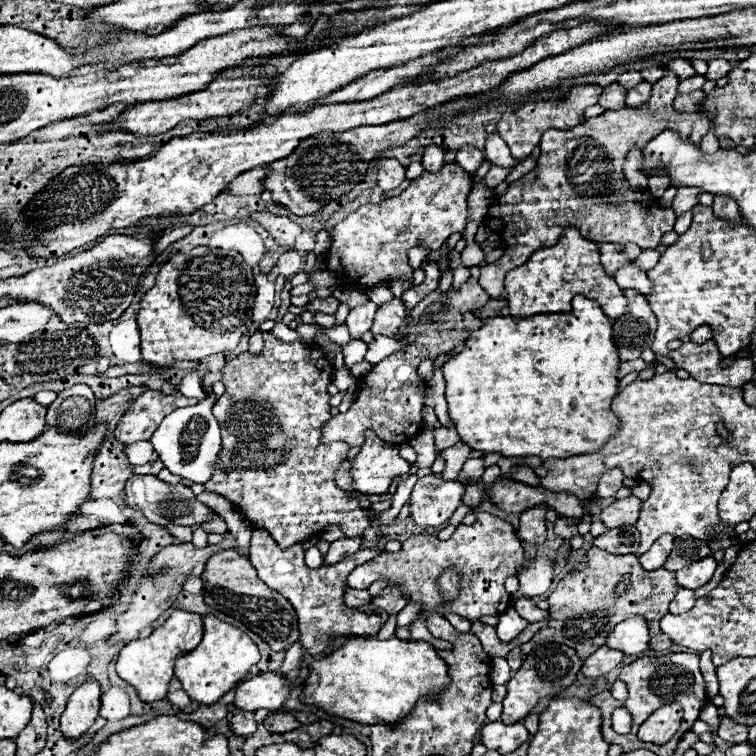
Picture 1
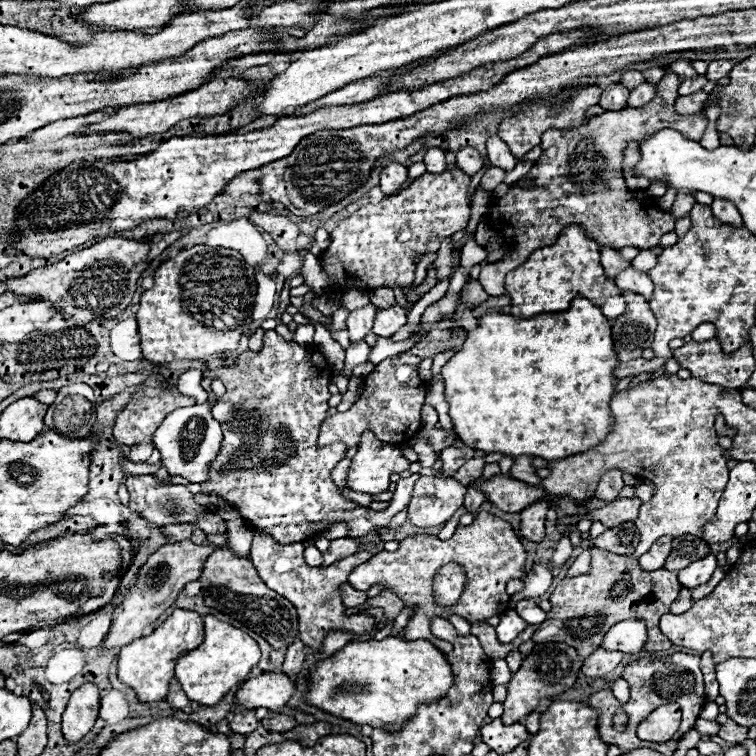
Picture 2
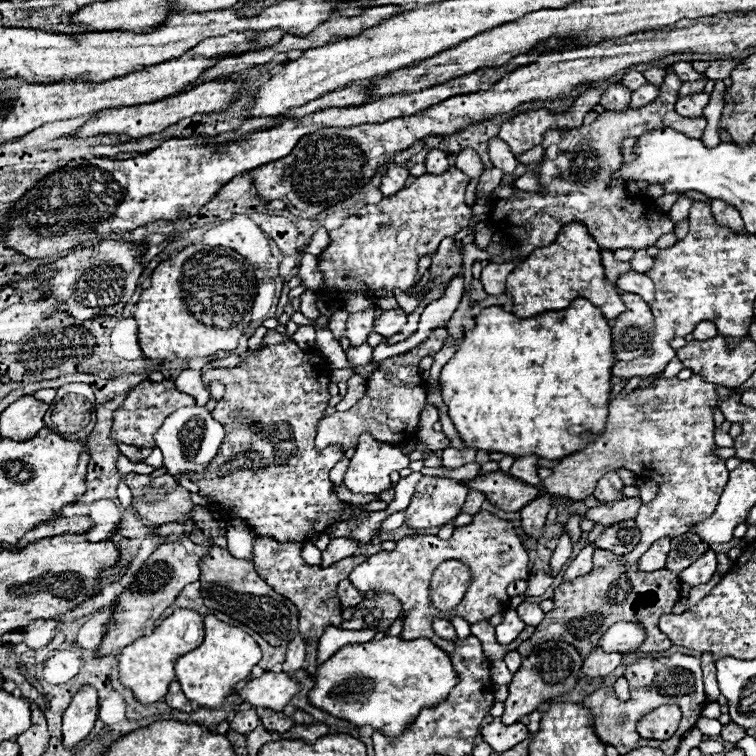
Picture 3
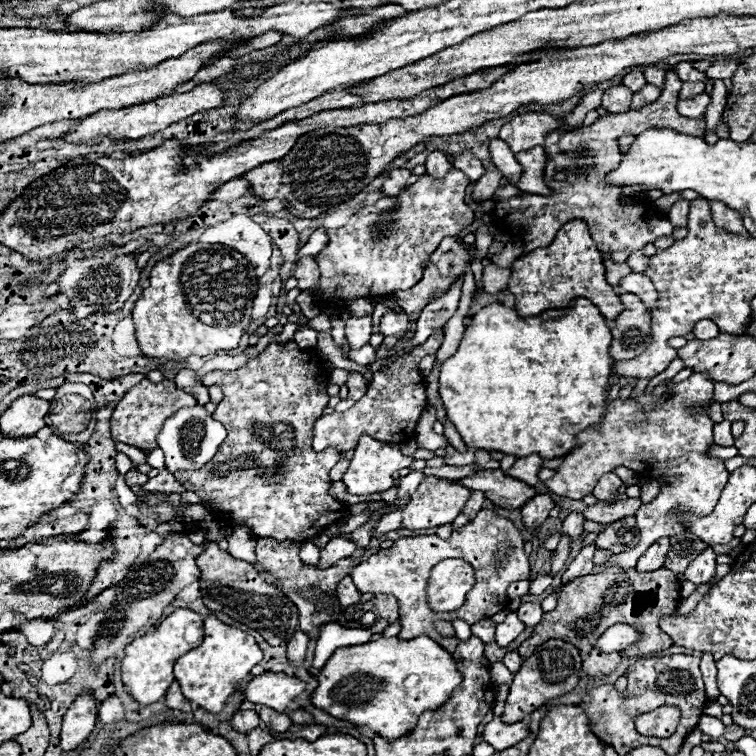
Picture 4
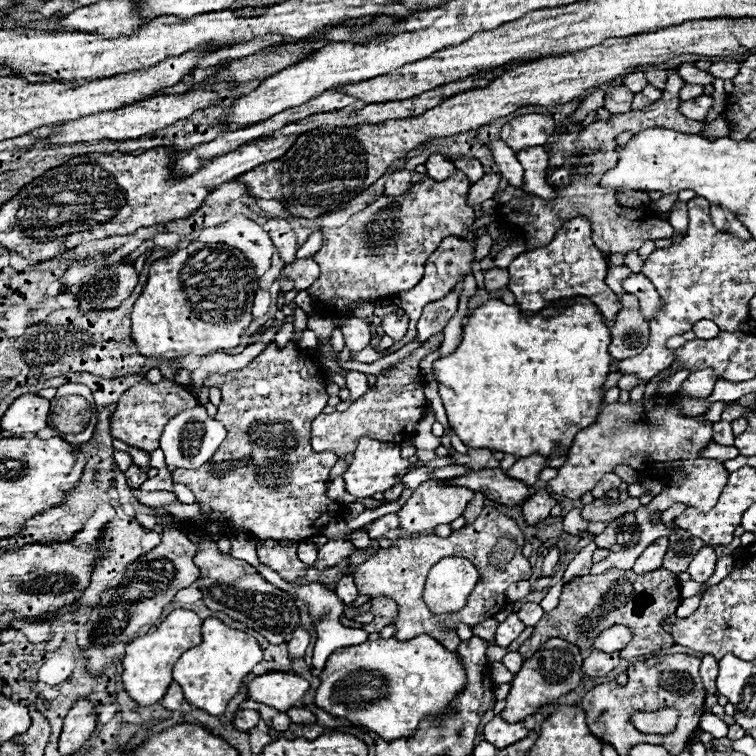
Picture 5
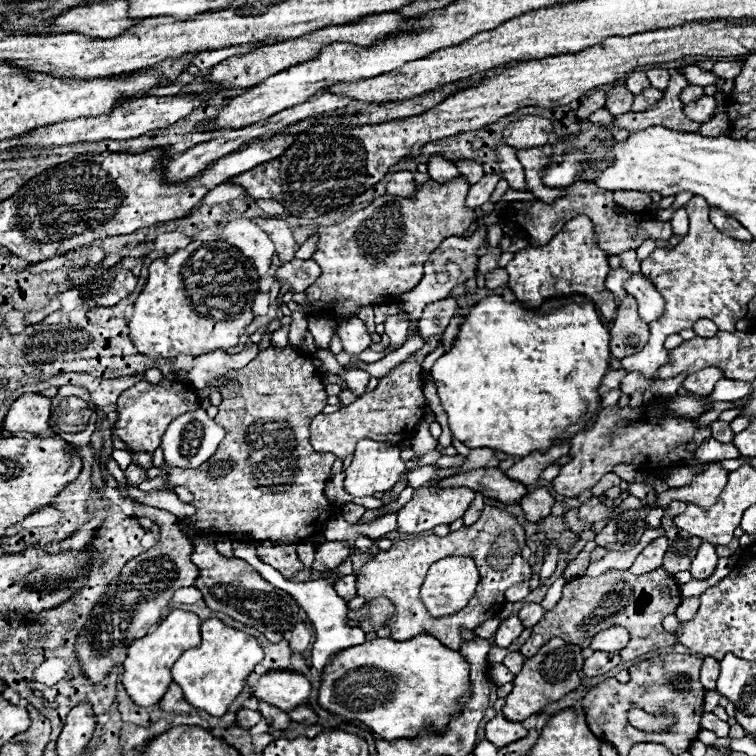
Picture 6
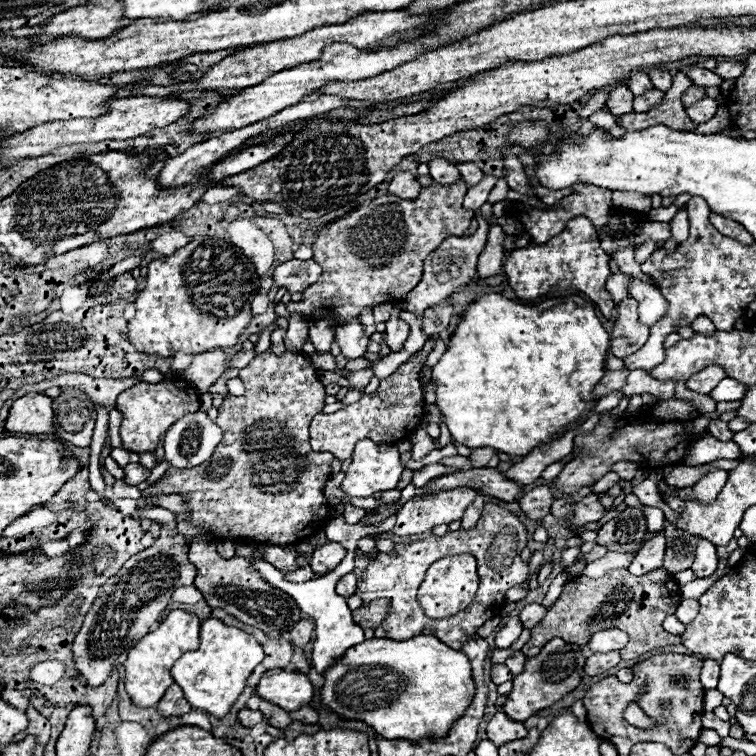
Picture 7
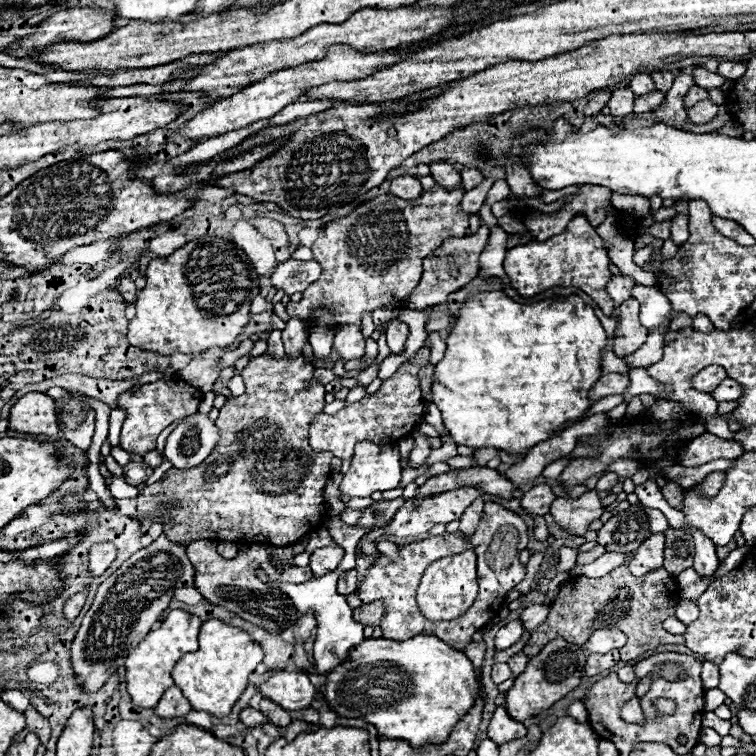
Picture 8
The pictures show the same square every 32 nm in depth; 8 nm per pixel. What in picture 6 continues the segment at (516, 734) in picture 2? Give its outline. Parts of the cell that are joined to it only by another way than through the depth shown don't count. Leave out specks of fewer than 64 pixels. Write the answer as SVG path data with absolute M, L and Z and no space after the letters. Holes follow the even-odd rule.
M500 712L486 724L486 740L496 744L498 748L506 746L510 742L516 742L516 740L524 738L526 734L528 734L528 730L522 724L506 720Z

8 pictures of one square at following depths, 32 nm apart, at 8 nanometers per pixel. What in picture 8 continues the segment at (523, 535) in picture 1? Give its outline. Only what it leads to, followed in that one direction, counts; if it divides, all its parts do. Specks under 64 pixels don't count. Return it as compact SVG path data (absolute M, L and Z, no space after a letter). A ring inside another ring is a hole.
M538 484L534 488L530 488L524 496L522 496L522 508L528 514L538 514L544 516L550 510L550 504L556 500L556 494L552 492L552 488L548 484Z

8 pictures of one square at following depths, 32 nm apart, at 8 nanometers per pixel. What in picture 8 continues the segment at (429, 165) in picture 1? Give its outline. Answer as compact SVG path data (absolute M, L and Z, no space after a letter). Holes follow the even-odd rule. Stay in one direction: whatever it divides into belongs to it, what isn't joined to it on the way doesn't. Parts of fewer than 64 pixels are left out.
M434 162L430 164L430 174L436 180L438 186L454 190L460 186L460 172L454 170L454 166L446 164L446 162Z

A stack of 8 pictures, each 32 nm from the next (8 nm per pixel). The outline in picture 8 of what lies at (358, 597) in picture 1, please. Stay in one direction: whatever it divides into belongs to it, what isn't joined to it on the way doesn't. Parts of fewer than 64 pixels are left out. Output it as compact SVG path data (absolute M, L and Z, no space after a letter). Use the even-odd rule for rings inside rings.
M352 568L352 570L348 570L348 572L344 572L344 576L340 576L338 578L338 592L340 594L352 594L354 590L356 590L356 570Z

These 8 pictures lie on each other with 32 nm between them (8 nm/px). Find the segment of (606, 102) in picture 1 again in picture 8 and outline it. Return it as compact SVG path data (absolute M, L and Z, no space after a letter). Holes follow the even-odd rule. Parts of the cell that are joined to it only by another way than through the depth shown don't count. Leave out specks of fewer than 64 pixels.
M620 88L612 92L612 98L608 102L608 108L612 112L612 116L628 116L632 112L632 104L634 104L634 92L630 88Z

